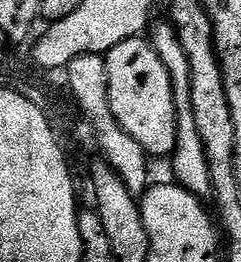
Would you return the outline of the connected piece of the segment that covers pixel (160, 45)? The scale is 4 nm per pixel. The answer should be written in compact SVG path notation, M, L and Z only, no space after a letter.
M155 24L152 32L152 44L156 55L160 55L160 61L164 63L165 69L169 73L169 79L173 87L173 102L176 103L177 127L176 127L176 143L172 154L172 162L174 161L174 177L173 180L179 185L183 185L185 189L192 195L196 195L201 199L209 198L212 194L212 175L208 175L208 155L204 155L204 143L200 140L200 131L196 128L196 119L193 118L192 97L191 97L191 67L188 65L188 57L184 53L184 47L180 47L180 39L178 31L173 24L166 25Z

